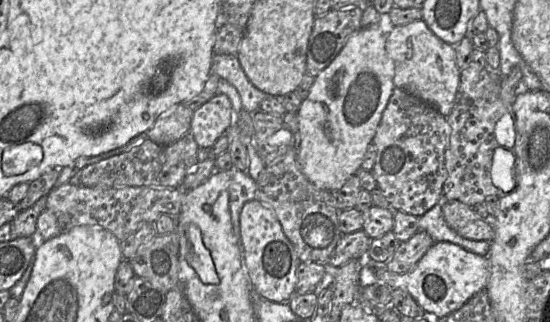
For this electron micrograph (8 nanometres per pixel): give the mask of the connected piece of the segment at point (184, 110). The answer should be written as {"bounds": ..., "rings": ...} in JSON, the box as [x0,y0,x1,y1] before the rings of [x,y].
{"bounds":[147,104,193,145],"rings":[[[178,104],[168,114],[158,118],[147,131],[147,137],[160,145],[169,145],[190,132],[193,111],[185,104]]]}

